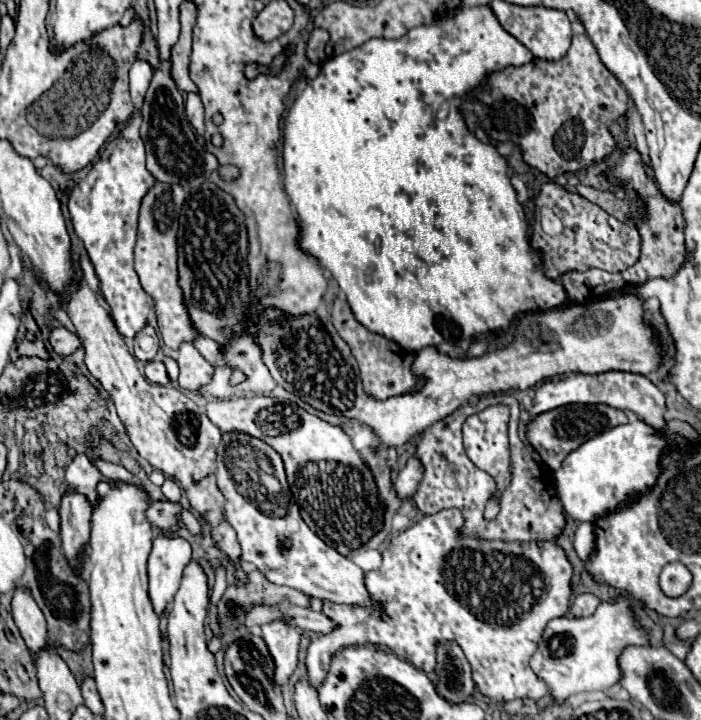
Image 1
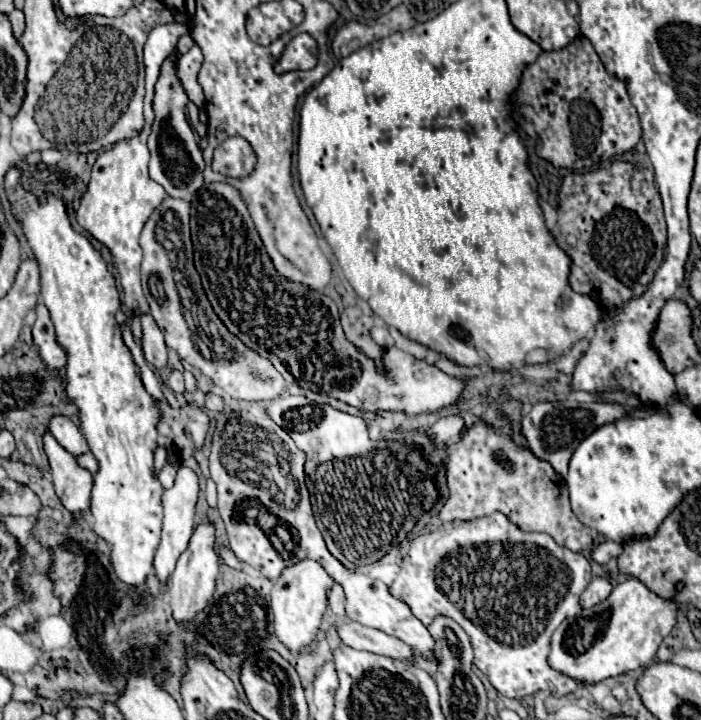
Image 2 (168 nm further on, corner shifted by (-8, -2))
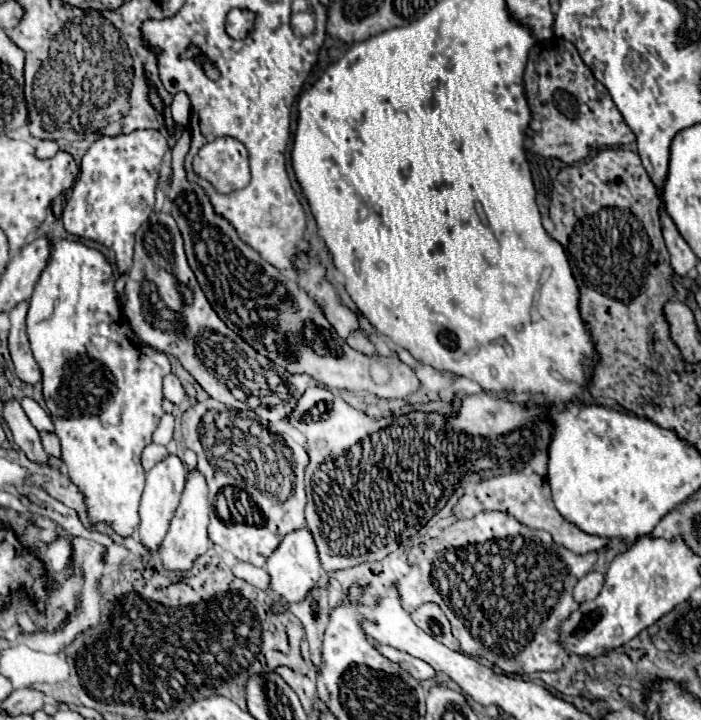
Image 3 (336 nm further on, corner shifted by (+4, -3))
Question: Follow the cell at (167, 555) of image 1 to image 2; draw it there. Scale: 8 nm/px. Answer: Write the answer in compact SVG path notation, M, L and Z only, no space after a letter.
M180 463L178 471L176 471L174 485L162 493L160 501L164 507L164 527L162 527L160 545L154 555L154 571L156 571L158 579L162 583L166 583L170 573L176 567L176 559L180 557L184 547L188 547L188 539L192 537L192 531L194 531L194 505L198 501L198 475L196 475L196 471L192 471L190 467Z

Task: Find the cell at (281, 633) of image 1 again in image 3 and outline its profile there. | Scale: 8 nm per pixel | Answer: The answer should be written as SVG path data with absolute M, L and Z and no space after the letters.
M306 528L296 530L292 534L286 534L282 544L268 558L266 570L270 574L270 596L274 600L270 610L274 614L280 614L282 610L286 610L288 604L296 604L296 602L304 600L304 596L308 596L308 588L314 588L320 580L320 574L322 574L322 566L318 560L318 552L316 552L316 544L314 544L312 534Z

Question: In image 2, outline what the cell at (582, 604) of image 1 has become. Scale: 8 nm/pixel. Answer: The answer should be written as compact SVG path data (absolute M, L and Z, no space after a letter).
M594 577L594 579L590 581L590 585L584 589L584 593L582 593L582 597L580 597L580 605L582 605L584 609L594 607L596 603L602 603L602 601L610 595L610 591L612 591L612 585L610 585L608 579L604 579L604 577Z

